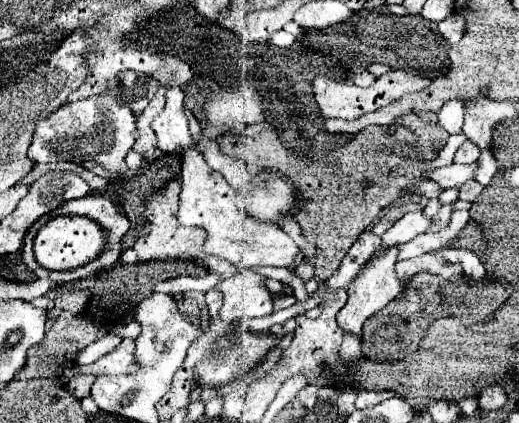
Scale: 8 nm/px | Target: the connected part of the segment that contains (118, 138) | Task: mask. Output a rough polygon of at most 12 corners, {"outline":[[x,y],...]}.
{"outline":[[122,81],[36,123],[34,163],[128,171],[136,115]]}

